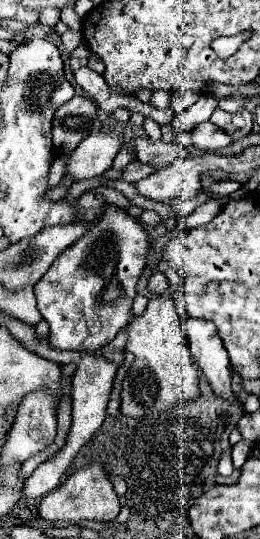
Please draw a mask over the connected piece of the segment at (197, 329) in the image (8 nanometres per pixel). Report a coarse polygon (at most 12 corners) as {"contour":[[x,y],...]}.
{"contour":[[181,316],[193,360],[215,394],[231,392],[227,350],[207,318]]}

